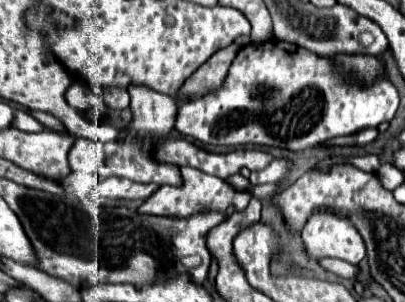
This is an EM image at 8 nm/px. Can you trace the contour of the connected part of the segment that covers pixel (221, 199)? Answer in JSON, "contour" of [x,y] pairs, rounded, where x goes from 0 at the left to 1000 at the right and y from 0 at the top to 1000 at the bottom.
{"contour":[[[447,553],[452,606],[427,626],[388,626],[353,679],[338,685],[338,705],[353,712],[398,712],[398,719],[472,719],[496,699],[560,699],[580,685],[580,699],[600,699],[615,679],[620,639],[612,629],[580,632],[565,606],[516,573],[486,566],[477,553]]]}

